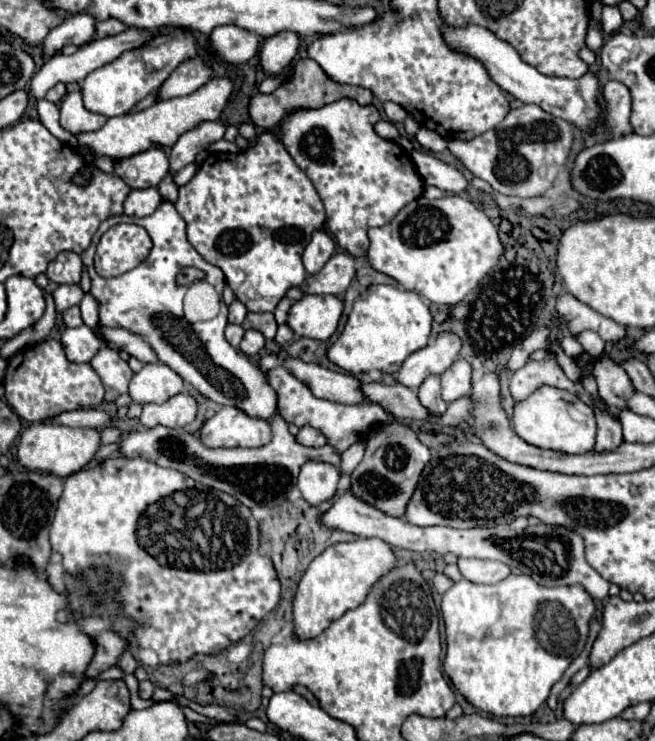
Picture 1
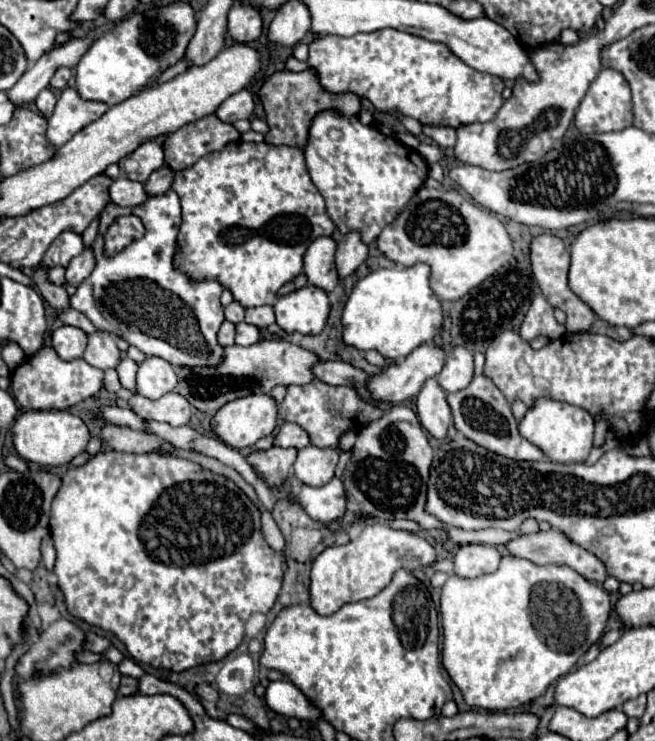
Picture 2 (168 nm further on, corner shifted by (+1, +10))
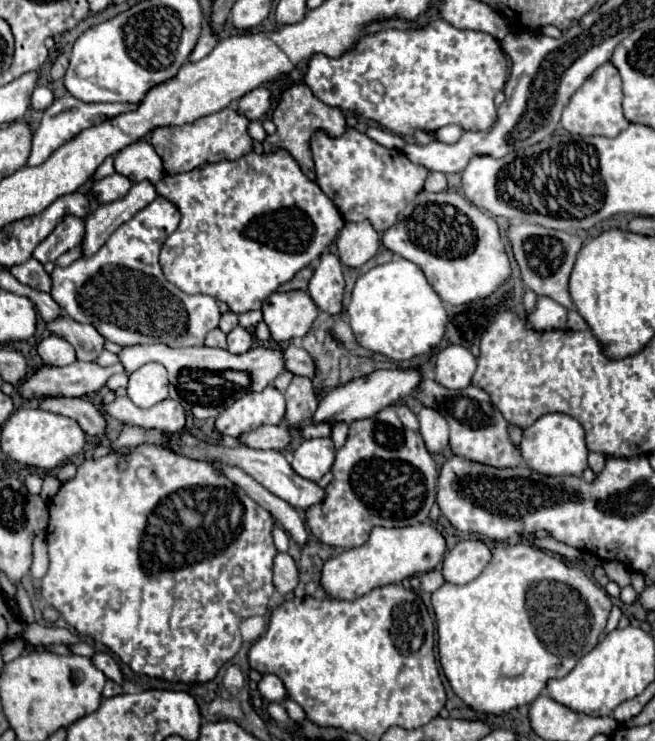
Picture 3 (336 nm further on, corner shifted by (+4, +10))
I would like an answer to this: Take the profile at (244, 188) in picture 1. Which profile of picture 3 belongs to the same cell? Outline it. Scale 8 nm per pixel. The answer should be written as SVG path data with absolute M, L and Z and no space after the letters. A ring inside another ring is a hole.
M284 150L272 154L250 152L236 162L216 162L192 172L164 176L156 184L158 196L170 200L180 212L178 228L160 250L160 266L168 282L186 294L208 294L226 302L234 314L260 310L262 302L296 272L316 262L344 226L344 218L320 186L308 180L298 162Z

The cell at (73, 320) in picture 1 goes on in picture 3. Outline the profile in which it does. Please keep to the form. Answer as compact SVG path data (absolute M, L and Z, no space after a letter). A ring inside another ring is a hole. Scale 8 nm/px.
M34 258L26 260L24 264L12 266L10 272L12 272L12 276L14 276L18 282L22 282L22 284L34 288L34 290L50 292L50 288L52 288L50 276L48 276L46 270L42 268L42 264L40 264L38 260L34 260Z

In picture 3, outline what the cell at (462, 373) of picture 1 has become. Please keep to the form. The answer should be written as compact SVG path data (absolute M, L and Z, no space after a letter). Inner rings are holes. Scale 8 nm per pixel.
M448 346L436 356L436 382L458 390L466 388L476 370L476 358L464 346Z

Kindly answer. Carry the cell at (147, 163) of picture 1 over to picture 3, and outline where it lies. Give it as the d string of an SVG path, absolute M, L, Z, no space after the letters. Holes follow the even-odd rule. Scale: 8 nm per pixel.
M144 140L122 148L114 158L114 168L134 184L142 180L158 184L158 180L164 176L160 156L152 148L152 144Z

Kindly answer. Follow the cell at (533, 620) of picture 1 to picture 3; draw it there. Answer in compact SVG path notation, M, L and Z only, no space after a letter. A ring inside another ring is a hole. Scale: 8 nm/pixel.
M498 544L492 550L492 560L488 562L488 566L484 568L484 572L478 578L474 578L472 582L468 582L464 586L456 586L456 584L444 582L432 594L432 608L434 608L436 624L438 624L438 654L440 654L440 664L442 664L444 676L450 682L454 694L458 698L462 698L470 708L474 708L478 712L504 714L504 712L510 712L512 708L518 708L518 706L524 706L524 704L532 704L538 698L538 694L544 690L544 686L546 686L546 682L550 678L566 676L576 666L576 662L598 644L600 634L606 628L606 620L608 620L612 602L610 602L610 596L606 594L606 590L602 590L592 578L588 578L582 568L568 566L564 560L560 560L560 558L556 558L552 554L546 554L544 550L540 550L536 546L530 546L530 544L514 544L514 546L510 546L510 544Z

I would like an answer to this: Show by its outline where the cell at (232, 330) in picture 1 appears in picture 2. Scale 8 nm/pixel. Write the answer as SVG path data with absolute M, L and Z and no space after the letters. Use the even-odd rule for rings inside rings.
M225 320L221 324L221 328L219 328L219 344L221 346L231 346L233 340L235 340L235 324L231 324L231 322Z

